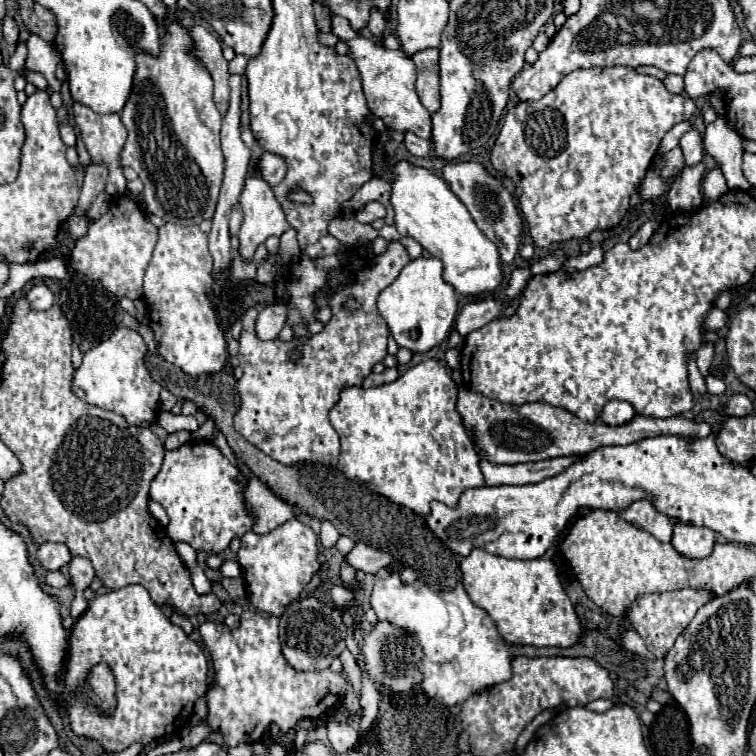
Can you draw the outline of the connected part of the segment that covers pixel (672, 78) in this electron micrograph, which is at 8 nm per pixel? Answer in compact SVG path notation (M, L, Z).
M668 74L664 78L664 86L672 94L682 94L684 92L684 80L682 80L682 76L676 76L676 74Z

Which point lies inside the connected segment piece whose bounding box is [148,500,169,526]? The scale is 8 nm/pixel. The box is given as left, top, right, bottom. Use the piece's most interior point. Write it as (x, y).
(155, 508)

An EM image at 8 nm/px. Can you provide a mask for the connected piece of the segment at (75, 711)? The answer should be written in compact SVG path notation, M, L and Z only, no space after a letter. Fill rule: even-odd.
M132 584L114 592L100 594L94 602L88 604L86 612L76 620L76 624L70 630L70 658L66 662L64 678L64 696L68 702L70 728L84 738L100 742L104 750L112 752L122 752L134 742L148 746L164 738L168 734L168 728L172 728L174 732L182 724L182 714L192 714L194 702L200 698L200 694L206 694L206 674L208 662L200 646L192 642L182 632L182 628L174 626L162 614L162 610L150 600L148 590L144 586ZM100 662L106 662L110 666L116 680L116 708L112 712L104 712L92 696L84 696L84 686L88 684L92 666Z

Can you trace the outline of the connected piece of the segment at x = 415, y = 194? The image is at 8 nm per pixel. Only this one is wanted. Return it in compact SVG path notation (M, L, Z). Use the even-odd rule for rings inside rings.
M398 162L394 166L394 182L390 204L394 206L396 230L402 236L412 236L434 258L444 264L444 282L462 296L484 296L496 292L502 284L502 262L496 244L484 234L468 214L468 208L456 198L448 184L424 168Z

